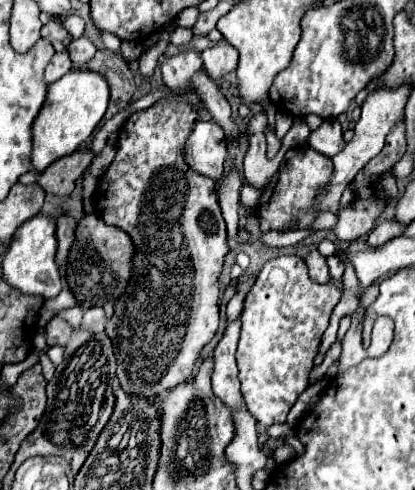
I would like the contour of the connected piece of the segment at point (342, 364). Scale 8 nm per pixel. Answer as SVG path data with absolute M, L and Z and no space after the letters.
M359 306L357 312L351 316L351 326L343 338L343 352L341 352L341 360L339 360L339 372L347 370L349 366L359 364L365 356L367 350L363 348L363 316L365 316L365 308Z

